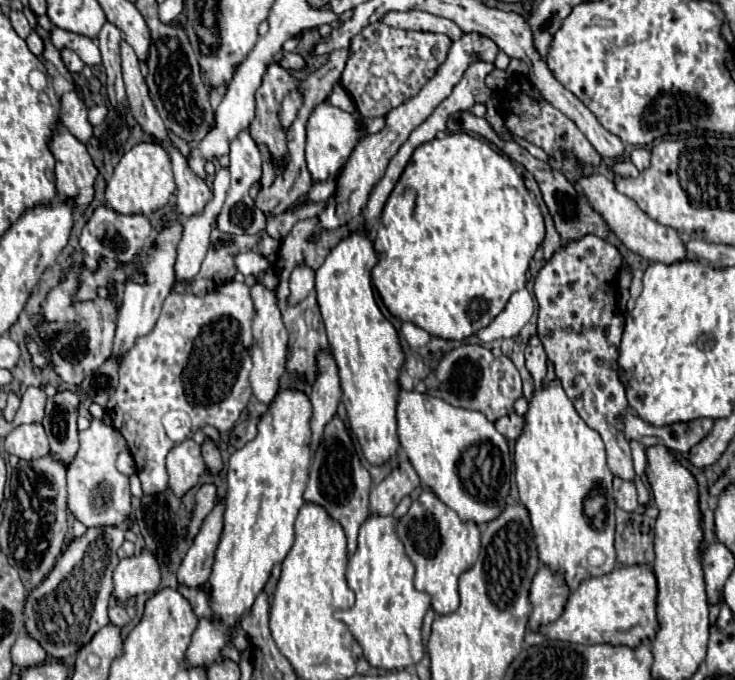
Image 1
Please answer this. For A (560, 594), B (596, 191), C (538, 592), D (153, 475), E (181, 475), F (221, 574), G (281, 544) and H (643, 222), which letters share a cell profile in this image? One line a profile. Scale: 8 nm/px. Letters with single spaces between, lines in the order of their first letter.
A C
B H
D
E
F G

